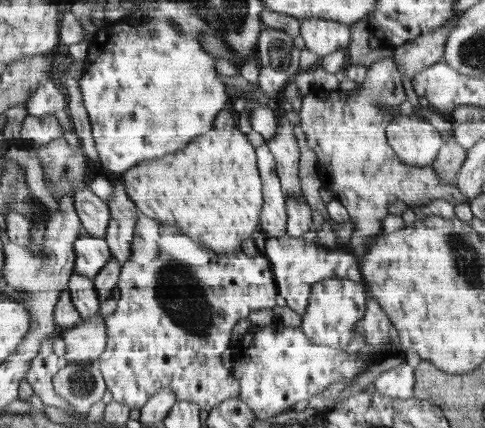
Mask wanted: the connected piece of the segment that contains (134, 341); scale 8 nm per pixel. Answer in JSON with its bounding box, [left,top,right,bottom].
[97,213,277,412]

